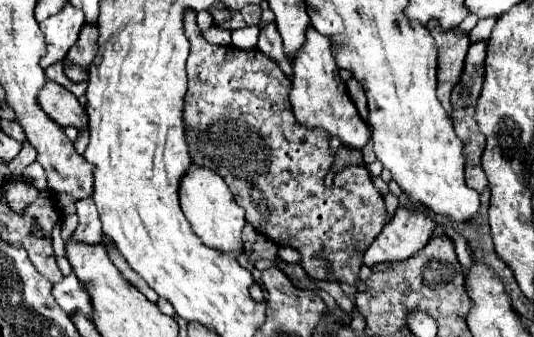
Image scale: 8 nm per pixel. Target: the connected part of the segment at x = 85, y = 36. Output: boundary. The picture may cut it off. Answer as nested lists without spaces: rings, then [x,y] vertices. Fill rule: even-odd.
[[[86,23],[80,31],[80,39],[70,47],[68,55],[64,61],[68,63],[76,63],[76,65],[82,65],[82,67],[88,67],[98,51],[98,45],[96,45],[96,39],[98,39],[98,29],[96,25],[92,23]]]

